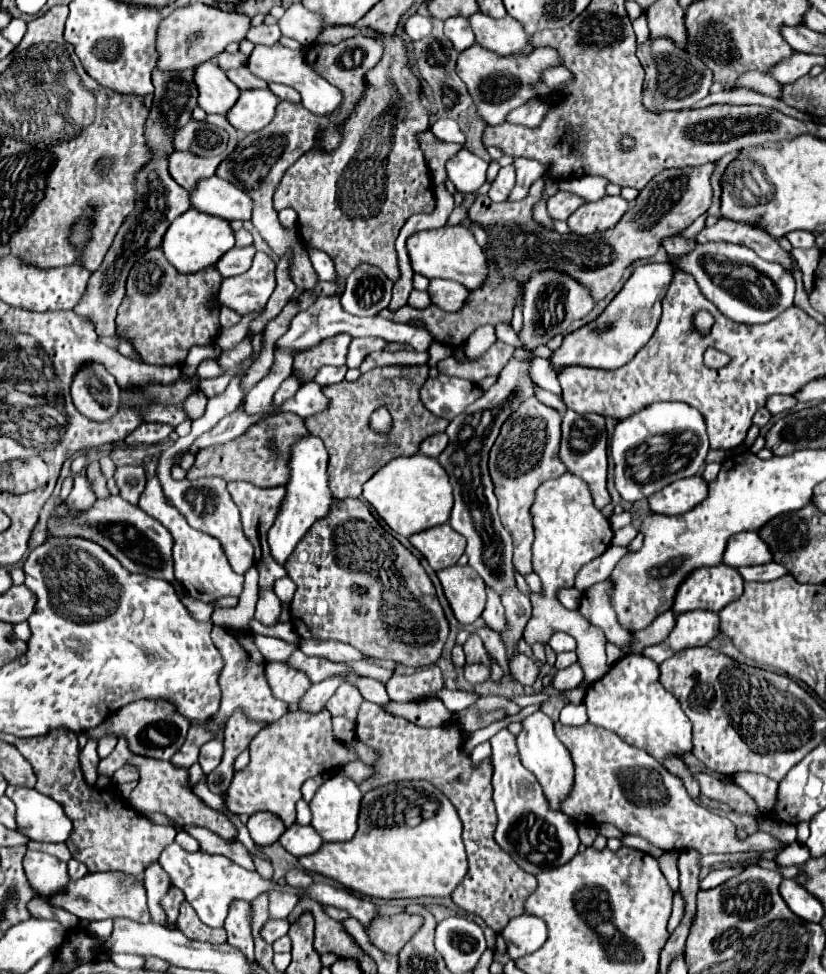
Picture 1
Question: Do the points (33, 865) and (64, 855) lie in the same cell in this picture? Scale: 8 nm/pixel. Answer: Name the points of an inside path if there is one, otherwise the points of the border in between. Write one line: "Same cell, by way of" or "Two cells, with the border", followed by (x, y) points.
Two cells, with the border (27, 849), (37, 850), (40, 852), (45, 852), (46, 854), (51, 854), (52, 856), (58, 858), (58, 860), (62, 860), (62, 862), (67, 863)

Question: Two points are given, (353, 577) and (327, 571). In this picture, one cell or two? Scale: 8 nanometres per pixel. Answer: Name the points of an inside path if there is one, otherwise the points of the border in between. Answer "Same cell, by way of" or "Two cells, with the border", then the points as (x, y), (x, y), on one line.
Same cell, by way of (339, 572)

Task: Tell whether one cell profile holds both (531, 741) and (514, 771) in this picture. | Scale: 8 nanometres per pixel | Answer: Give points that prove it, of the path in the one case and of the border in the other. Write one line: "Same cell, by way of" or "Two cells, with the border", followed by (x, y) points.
Two cells, with the border (516, 736), (520, 760), (522, 761), (524, 768), (527, 768), (536, 777), (536, 780), (538, 780), (539, 785), (542, 787), (544, 798)

